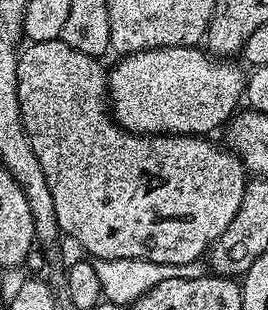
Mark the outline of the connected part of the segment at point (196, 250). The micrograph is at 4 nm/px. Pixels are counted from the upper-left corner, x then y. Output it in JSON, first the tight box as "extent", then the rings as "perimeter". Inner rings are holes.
{"extent":[17,39,247,265],"perimeter":[[[60,39],[29,43],[26,51],[20,52],[17,60],[17,93],[19,109],[23,117],[23,125],[27,137],[31,141],[31,149],[35,149],[35,157],[39,157],[39,165],[43,165],[43,177],[47,177],[47,189],[51,189],[51,201],[55,201],[55,217],[62,236],[70,235],[83,250],[86,256],[93,259],[138,258],[140,261],[162,262],[163,265],[187,265],[200,260],[208,252],[212,243],[223,234],[235,221],[241,208],[243,193],[247,182],[247,172],[238,155],[233,154],[228,146],[220,142],[212,143],[212,138],[196,135],[136,135],[134,131],[123,129],[113,118],[111,103],[107,98],[107,71],[101,68],[100,58],[79,53],[79,49],[71,49]]]}

